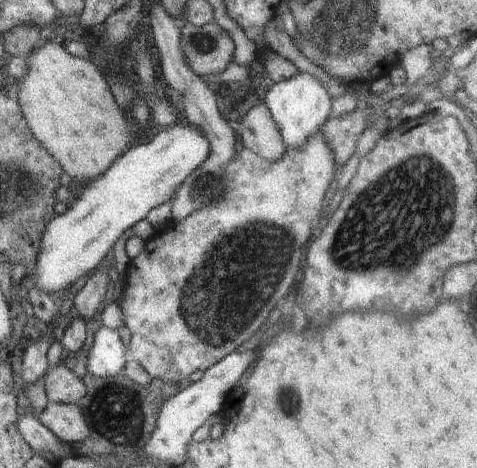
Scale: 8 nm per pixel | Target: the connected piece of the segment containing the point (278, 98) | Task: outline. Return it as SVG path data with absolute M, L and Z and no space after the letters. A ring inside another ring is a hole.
M299 71L296 76L270 85L265 104L283 138L286 148L299 148L327 122L331 114L331 94L319 78Z

